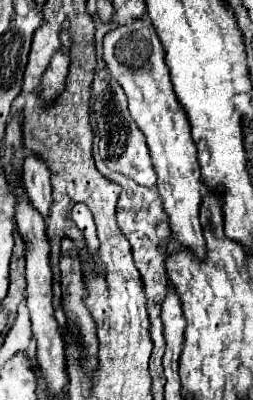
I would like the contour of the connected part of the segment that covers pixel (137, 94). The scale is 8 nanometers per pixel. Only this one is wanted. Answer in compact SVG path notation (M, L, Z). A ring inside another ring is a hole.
M147 19L121 25L103 37L103 61L113 79L119 81L127 99L129 113L147 137L149 153L157 171L157 189L163 197L163 207L169 213L173 239L189 247L195 255L205 255L205 241L199 223L199 203L203 197L201 175L197 163L197 147L191 137L191 127L185 109L173 93L169 67L165 63L165 49Z

